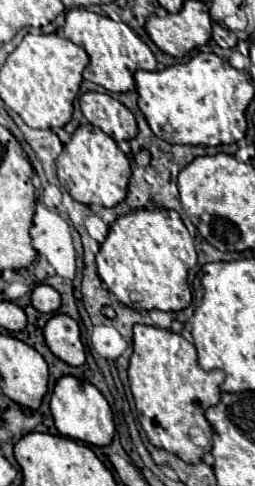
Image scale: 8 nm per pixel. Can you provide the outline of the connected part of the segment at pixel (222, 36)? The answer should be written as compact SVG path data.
M213 23L213 41L223 49L233 49L237 45L237 37L233 31L221 27L219 23Z

